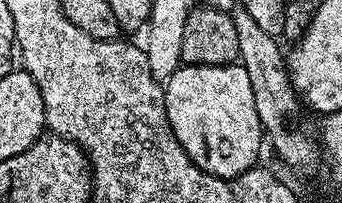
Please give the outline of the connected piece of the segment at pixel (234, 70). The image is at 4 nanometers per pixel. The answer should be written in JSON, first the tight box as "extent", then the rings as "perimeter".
{"extent":[163,62,265,181],"perimeter":[[[239,62],[230,65],[181,65],[163,84],[166,117],[174,137],[186,149],[190,161],[206,173],[216,175],[225,181],[237,179],[246,169],[257,166],[260,142],[265,142],[264,128],[260,126],[258,109],[254,109],[254,89],[250,89],[250,73]]]}

